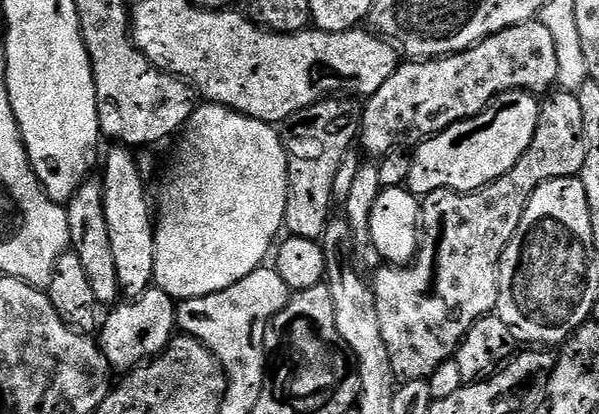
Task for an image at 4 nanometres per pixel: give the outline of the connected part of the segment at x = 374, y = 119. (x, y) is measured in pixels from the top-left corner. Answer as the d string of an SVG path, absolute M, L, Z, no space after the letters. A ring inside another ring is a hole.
M542 20L522 22L490 34L468 50L446 54L444 58L404 61L393 72L393 76L385 80L385 84L381 84L381 88L377 88L377 92L366 99L367 106L365 102L361 110L358 141L361 146L363 142L363 150L367 156L378 160L391 150L414 147L424 138L432 138L434 134L440 134L442 130L461 120L477 116L490 102L505 92L526 90L539 96L550 91L558 81L557 44L553 44L553 35L549 28L545 28Z

